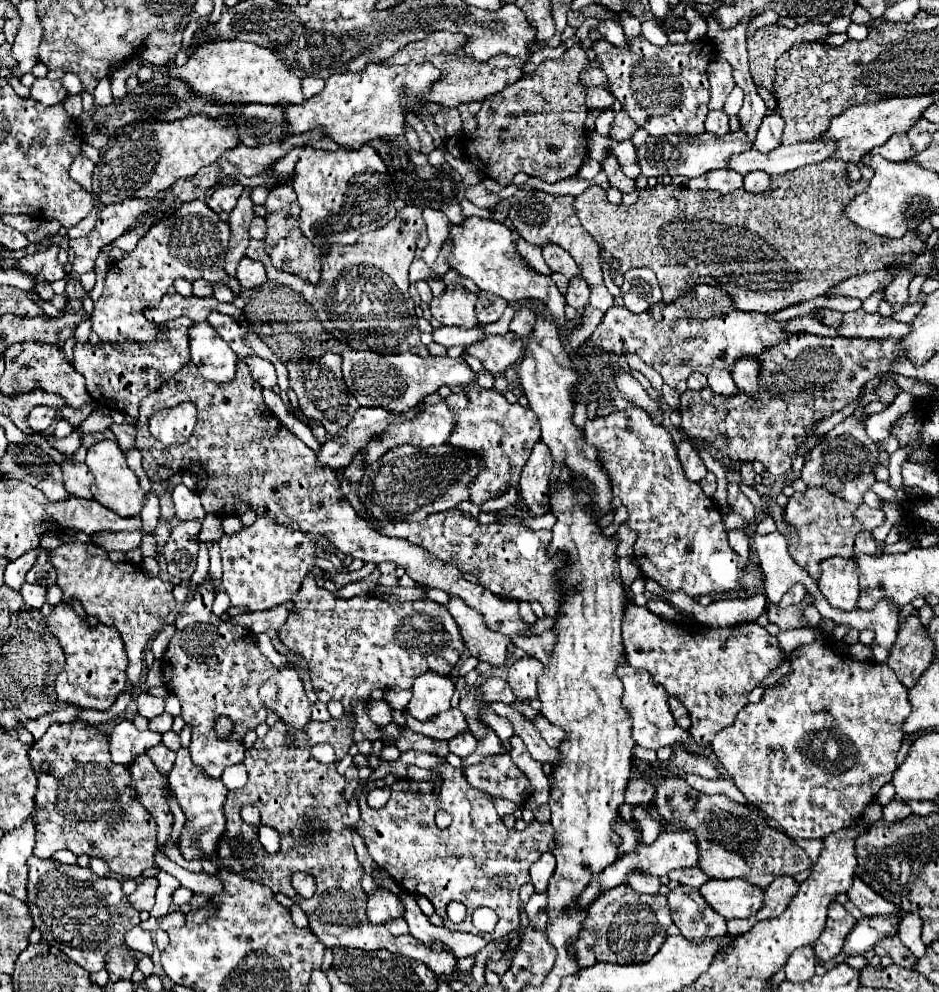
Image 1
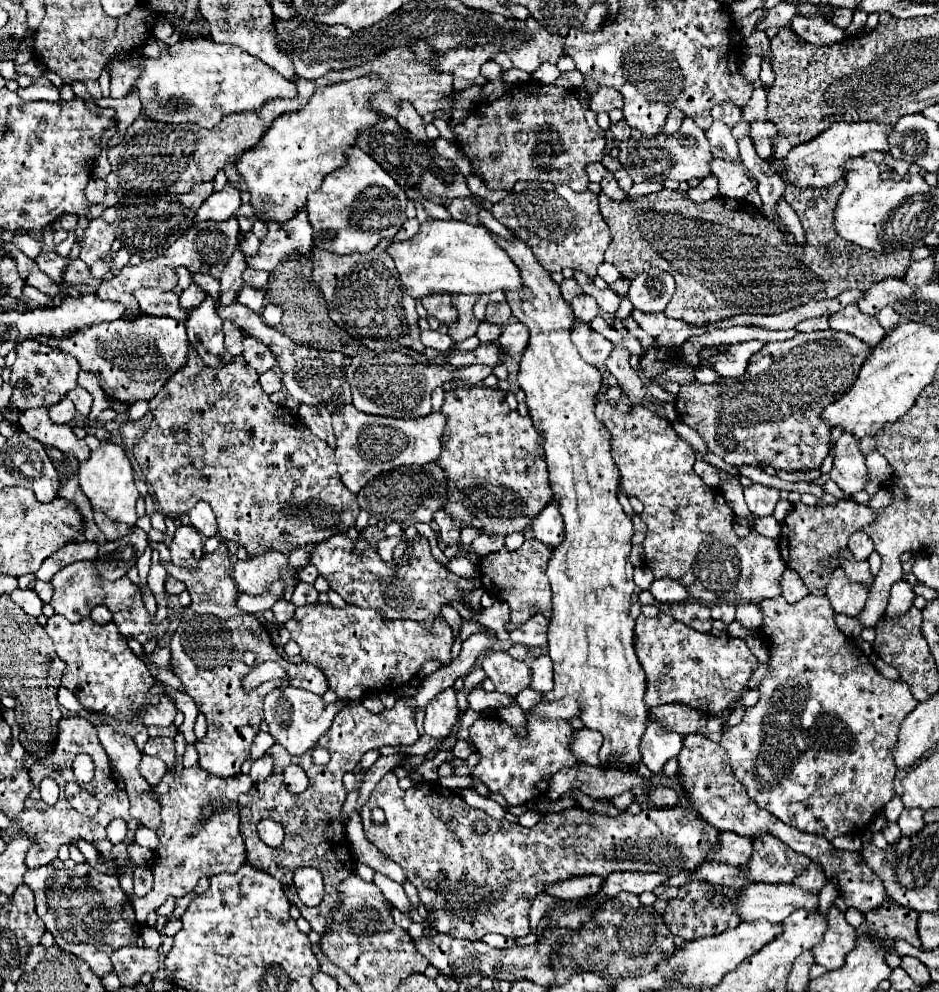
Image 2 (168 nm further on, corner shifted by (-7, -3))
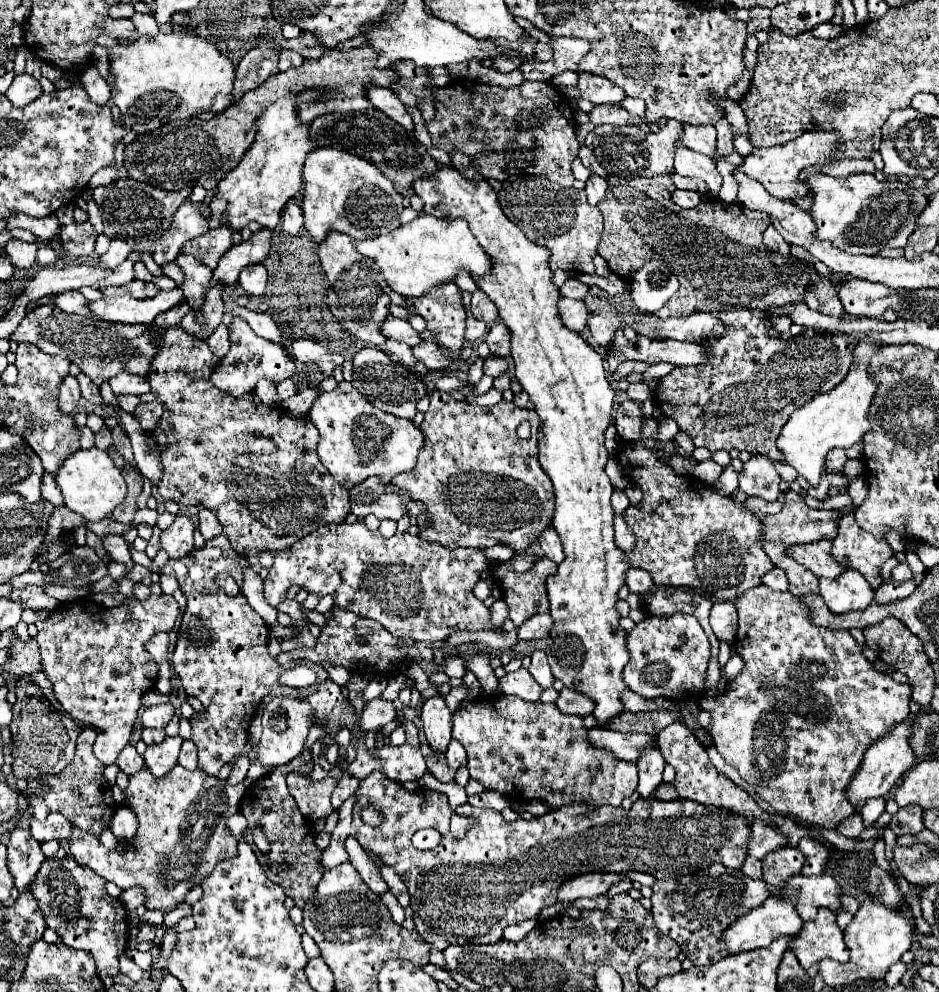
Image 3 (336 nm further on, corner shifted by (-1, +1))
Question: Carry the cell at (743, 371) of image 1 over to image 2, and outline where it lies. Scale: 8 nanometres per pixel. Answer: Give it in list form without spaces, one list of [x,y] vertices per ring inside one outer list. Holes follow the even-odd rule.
[[[748,341],[748,343],[734,343],[722,347],[718,355],[710,361],[710,369],[714,369],[720,377],[740,377],[746,371],[748,359],[764,347],[764,341]]]

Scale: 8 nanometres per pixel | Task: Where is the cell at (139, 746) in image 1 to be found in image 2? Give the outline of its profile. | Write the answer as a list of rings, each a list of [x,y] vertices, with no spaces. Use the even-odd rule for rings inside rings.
[[[154,737],[148,739],[146,747],[144,747],[146,755],[156,755],[160,757],[168,769],[174,769],[176,765],[176,751],[174,751],[174,739],[168,737]]]

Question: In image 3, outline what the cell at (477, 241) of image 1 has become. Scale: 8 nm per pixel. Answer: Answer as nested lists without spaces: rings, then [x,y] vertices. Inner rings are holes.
[[[420,213],[414,221],[400,225],[392,233],[354,243],[364,257],[370,257],[376,265],[382,265],[388,273],[388,285],[404,297],[420,297],[430,289],[454,283],[458,271],[484,275],[492,269],[490,255],[480,247],[480,243],[476,243],[464,219],[436,219],[428,213]]]

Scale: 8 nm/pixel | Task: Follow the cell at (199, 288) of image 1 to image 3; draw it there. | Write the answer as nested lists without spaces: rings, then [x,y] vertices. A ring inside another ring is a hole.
[[[180,303],[178,307],[172,307],[172,309],[168,309],[168,311],[164,311],[164,313],[160,313],[156,319],[154,319],[154,323],[156,323],[156,327],[172,327],[172,325],[178,325],[180,323],[180,319],[188,313],[190,309],[188,309],[188,305],[186,303]]]

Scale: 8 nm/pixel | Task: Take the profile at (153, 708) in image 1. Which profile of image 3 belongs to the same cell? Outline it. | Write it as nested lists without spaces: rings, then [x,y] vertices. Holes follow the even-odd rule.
[[[164,703],[164,705],[154,705],[146,707],[142,711],[142,727],[152,727],[152,729],[164,729],[168,721],[174,717],[174,705]]]

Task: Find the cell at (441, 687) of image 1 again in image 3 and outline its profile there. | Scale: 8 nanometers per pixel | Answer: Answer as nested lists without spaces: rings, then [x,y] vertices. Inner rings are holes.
[[[436,695],[436,697],[430,697],[424,701],[422,705],[422,725],[424,725],[424,733],[426,733],[426,739],[428,739],[428,745],[434,749],[434,751],[440,751],[444,753],[452,735],[450,735],[450,729],[452,729],[452,713],[444,701],[444,697]]]

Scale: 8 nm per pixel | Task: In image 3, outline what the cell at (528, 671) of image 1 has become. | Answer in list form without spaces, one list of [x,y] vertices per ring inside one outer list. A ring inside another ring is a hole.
[[[534,651],[532,653],[532,663],[530,663],[530,673],[532,677],[540,683],[540,687],[552,687],[554,683],[554,677],[550,673],[550,667],[548,667],[548,661],[546,661],[546,653],[544,651]]]

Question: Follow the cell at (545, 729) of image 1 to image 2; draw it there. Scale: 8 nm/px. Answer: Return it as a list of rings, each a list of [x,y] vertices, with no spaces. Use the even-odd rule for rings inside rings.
[[[580,729],[574,733],[572,739],[572,753],[582,759],[588,765],[594,767],[602,767],[602,761],[598,757],[598,751],[602,747],[602,735],[598,735],[598,731],[590,731],[590,729]]]

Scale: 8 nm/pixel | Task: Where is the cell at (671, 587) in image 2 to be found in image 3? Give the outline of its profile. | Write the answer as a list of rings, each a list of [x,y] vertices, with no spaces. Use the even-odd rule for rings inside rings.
[[[628,569],[626,585],[632,593],[640,593],[640,595],[648,595],[654,591],[654,581],[652,581],[650,573],[640,571],[640,569]]]

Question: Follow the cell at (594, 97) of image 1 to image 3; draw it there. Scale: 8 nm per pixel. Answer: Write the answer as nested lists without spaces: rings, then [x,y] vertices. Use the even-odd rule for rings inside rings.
[[[580,73],[578,89],[580,89],[580,95],[584,99],[592,101],[594,105],[620,103],[626,97],[626,93],[618,85],[614,85],[612,81],[598,77],[598,75],[588,75],[588,73]]]

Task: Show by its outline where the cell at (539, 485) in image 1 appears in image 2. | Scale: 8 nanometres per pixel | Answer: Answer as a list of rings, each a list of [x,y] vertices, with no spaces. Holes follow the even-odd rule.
[[[550,501],[532,523],[534,537],[550,547],[558,547],[562,543],[562,515],[558,513],[558,503]]]

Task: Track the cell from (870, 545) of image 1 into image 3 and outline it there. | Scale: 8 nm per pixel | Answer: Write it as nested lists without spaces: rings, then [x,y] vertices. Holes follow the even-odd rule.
[[[846,513],[832,545],[832,557],[836,557],[836,561],[840,561],[844,567],[860,571],[866,581],[878,589],[880,567],[892,557],[892,549],[888,543],[878,543],[874,535],[860,529],[854,521],[854,513]]]

